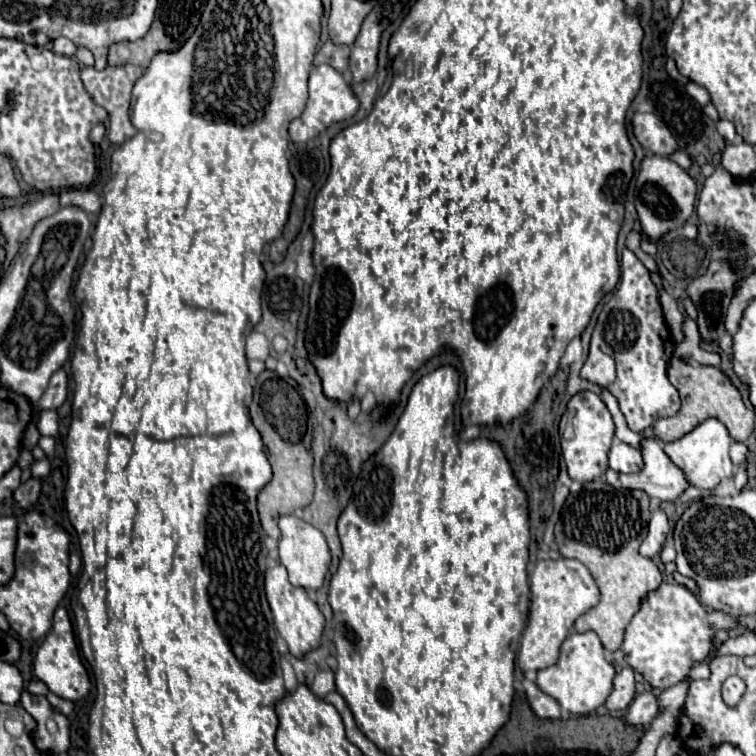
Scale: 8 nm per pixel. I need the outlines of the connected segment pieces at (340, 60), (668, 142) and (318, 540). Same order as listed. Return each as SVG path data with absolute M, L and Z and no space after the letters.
M330 40L322 44L322 48L318 50L318 54L314 56L314 66L320 64L328 64L334 70L338 70L340 74L348 68L348 56L350 56L350 48L344 46L336 46Z
M634 114L632 126L638 142L646 152L656 156L672 156L680 150L672 132L656 114Z
M282 516L278 520L278 526L282 530L280 538L280 562L286 566L290 582L304 590L318 590L324 584L326 572L330 568L330 550L326 544L324 534L318 528L312 528L312 524L296 518L296 516Z

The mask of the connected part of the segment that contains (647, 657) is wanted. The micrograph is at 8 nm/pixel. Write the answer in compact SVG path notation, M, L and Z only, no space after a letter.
M662 582L656 590L646 594L640 610L626 628L622 642L624 660L628 666L638 670L652 688L664 690L678 684L696 662L704 662L710 656L716 630L732 630L736 626L736 618L726 612L706 608L686 586L682 586L682 598L676 600L676 584Z

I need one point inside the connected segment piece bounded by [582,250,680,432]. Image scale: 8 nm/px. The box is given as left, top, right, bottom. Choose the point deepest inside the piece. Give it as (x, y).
(631, 346)

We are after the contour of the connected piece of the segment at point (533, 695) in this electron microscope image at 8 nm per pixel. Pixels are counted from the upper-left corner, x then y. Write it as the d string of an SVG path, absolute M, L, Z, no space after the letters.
M522 680L522 686L526 690L528 704L538 718L542 718L542 720L560 718L562 708L560 708L560 704L556 704L556 700L552 700L550 696L544 696L544 692L540 692L540 688L536 688L536 684L530 680Z

